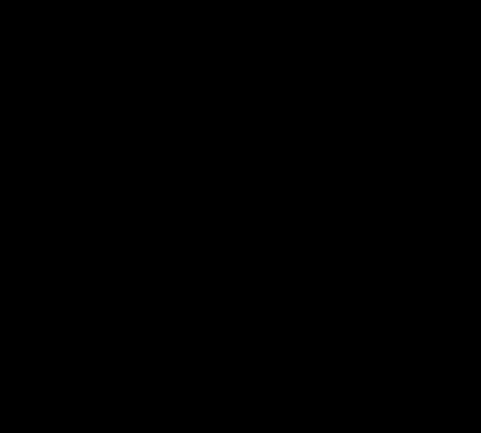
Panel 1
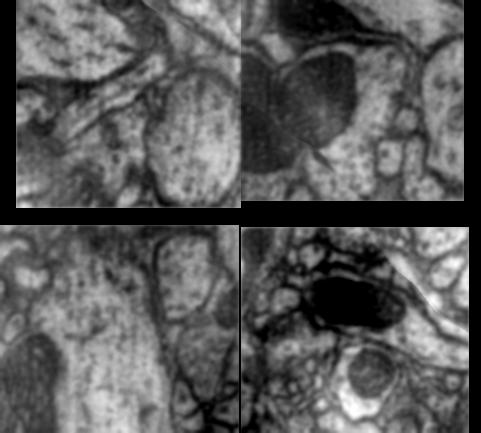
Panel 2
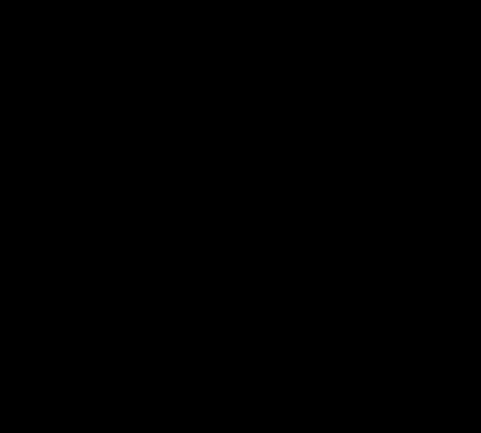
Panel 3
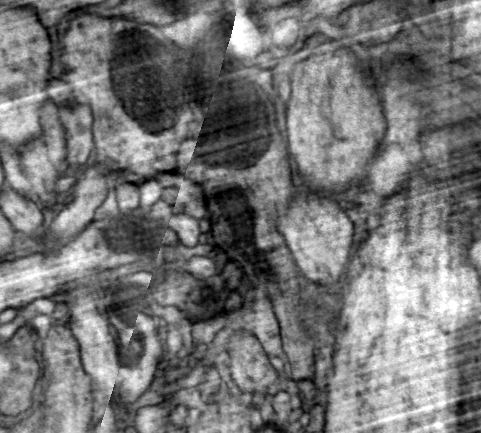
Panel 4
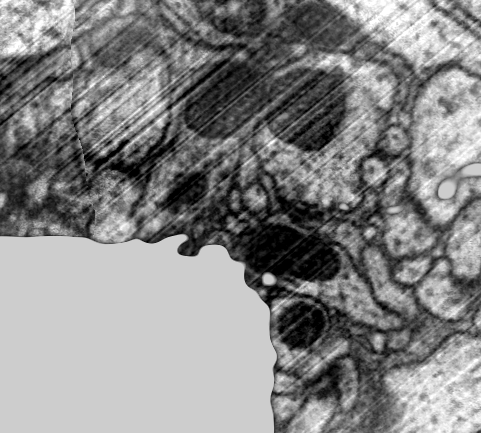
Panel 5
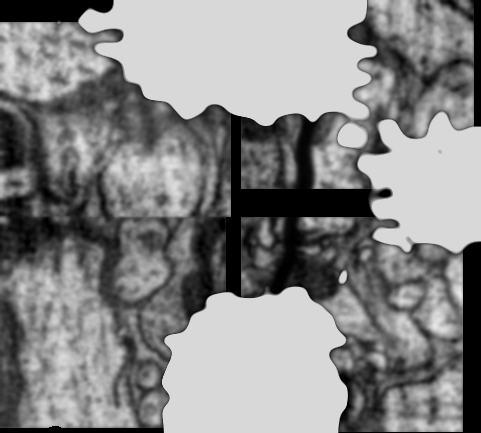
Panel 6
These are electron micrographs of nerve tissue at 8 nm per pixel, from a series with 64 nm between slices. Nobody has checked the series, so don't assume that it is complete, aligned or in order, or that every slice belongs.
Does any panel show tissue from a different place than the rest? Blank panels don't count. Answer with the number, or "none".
none

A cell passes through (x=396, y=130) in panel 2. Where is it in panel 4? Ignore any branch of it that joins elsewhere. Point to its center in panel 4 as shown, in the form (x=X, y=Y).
(x=57, y=91)

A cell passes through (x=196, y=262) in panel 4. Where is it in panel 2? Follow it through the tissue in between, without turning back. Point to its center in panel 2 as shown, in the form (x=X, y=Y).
(x=286, y=300)

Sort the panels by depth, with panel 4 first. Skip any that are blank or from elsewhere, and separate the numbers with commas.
4, 2, 5, 6

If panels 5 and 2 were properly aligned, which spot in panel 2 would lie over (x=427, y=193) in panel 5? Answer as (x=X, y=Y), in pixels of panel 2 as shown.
(x=444, y=171)

